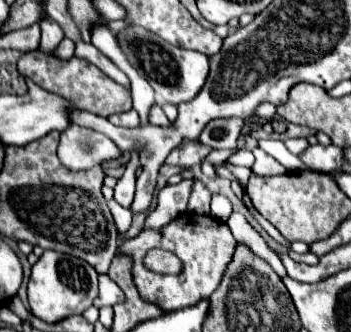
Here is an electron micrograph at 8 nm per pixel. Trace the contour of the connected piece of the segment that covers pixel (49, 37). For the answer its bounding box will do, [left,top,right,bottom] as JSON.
[39,17,64,51]

